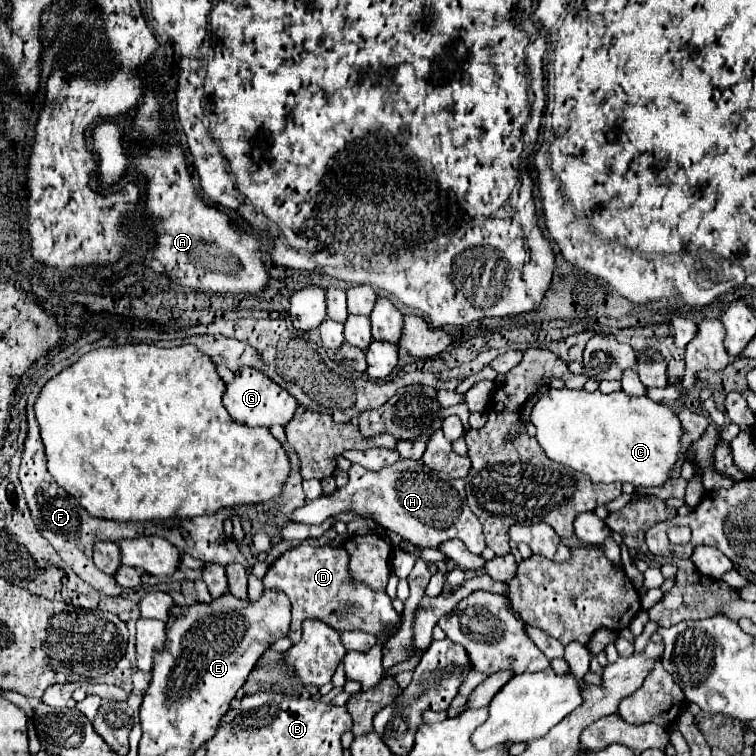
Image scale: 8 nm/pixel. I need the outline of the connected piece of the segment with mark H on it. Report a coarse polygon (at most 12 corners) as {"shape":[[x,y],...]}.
{"shape":[[420,461],[352,465],[346,487],[290,513],[372,515],[402,539],[438,549],[462,539],[482,555],[464,479]]}

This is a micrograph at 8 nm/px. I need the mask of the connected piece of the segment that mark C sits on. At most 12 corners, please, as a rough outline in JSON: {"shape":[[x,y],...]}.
{"shape":[[550,389],[544,453],[594,483],[660,487],[676,413],[624,391]]}

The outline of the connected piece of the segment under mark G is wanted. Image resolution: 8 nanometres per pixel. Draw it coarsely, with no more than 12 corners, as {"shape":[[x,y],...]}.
{"shape":[[246,367],[226,385],[224,407],[246,427],[286,425],[298,403]]}

